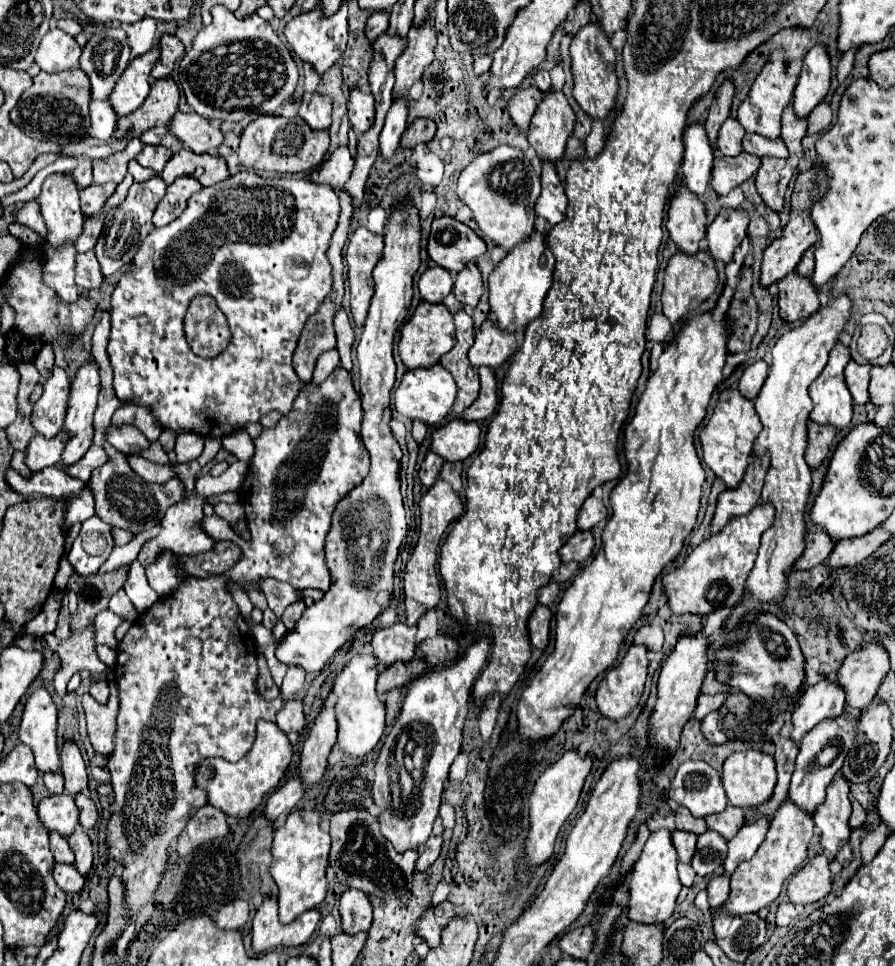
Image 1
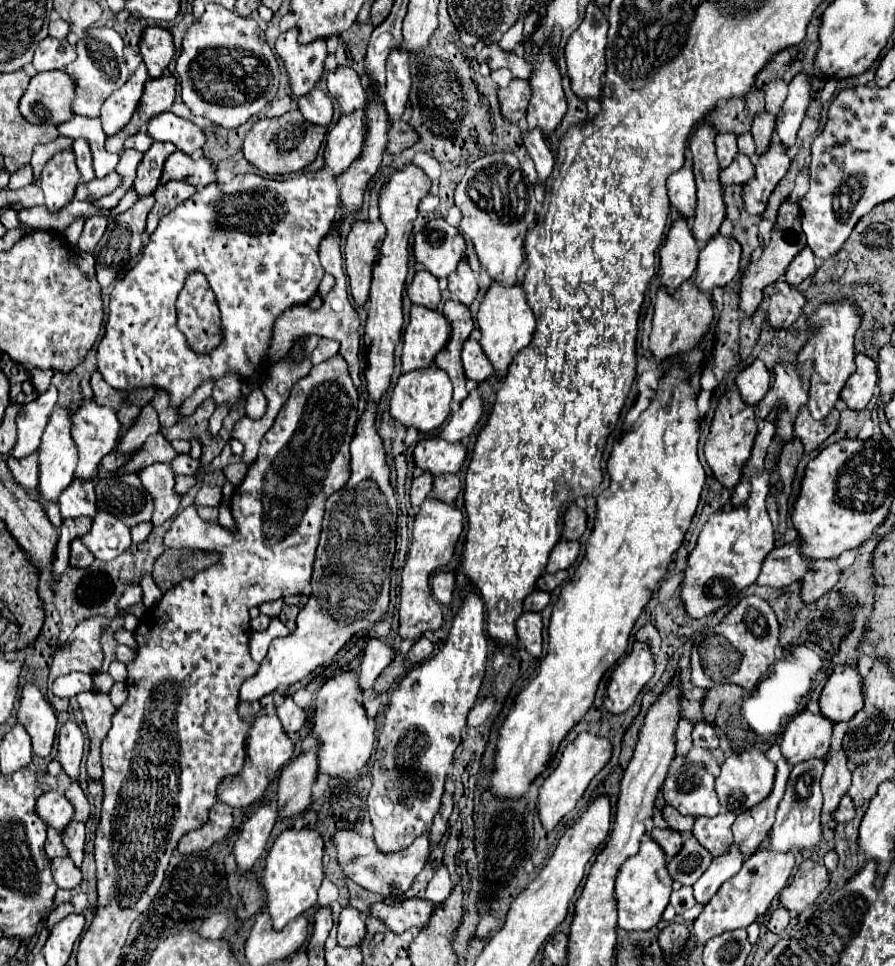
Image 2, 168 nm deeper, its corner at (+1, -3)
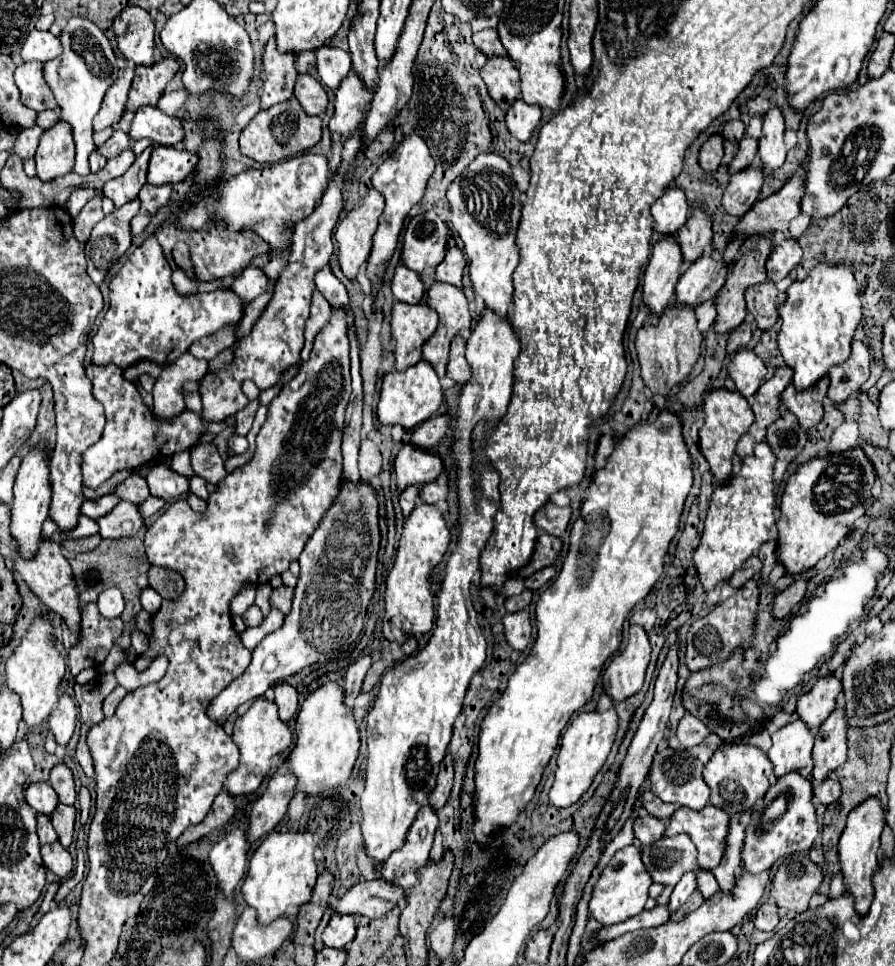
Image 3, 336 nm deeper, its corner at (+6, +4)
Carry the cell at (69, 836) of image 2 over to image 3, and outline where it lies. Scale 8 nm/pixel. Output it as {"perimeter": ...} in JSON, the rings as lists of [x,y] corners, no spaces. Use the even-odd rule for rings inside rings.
{"perimeter":[[[58,804],[56,810],[52,812],[52,826],[58,832],[58,840],[64,848],[68,848],[72,844],[72,836],[74,836],[74,818],[76,818],[76,808],[74,806],[66,806],[66,804]]]}

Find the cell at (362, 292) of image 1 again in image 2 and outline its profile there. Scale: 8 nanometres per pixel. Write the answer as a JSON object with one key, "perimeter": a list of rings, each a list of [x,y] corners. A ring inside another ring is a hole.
{"perimeter":[[[355,221],[345,237],[345,273],[349,277],[349,289],[359,307],[367,303],[369,297],[369,283],[371,283],[371,269],[377,261],[381,239],[385,239],[385,225],[381,221]]]}

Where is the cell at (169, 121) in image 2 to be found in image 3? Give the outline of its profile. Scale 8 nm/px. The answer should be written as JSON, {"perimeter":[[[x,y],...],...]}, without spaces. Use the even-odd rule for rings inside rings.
{"perimeter":[[[138,108],[132,118],[128,136],[130,140],[152,138],[162,146],[174,146],[176,142],[182,142],[184,130],[178,118],[166,116],[158,108]]]}

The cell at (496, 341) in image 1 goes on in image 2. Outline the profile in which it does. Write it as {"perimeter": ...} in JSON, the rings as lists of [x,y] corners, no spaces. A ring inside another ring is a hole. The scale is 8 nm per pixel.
{"perimeter":[[[477,339],[465,341],[461,359],[463,359],[463,369],[467,379],[481,383],[493,375],[493,367],[489,367],[489,359],[485,359],[485,353],[481,351],[481,343]]]}

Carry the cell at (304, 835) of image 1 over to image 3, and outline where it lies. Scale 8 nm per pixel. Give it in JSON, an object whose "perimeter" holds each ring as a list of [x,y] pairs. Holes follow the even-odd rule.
{"perimeter":[[[270,832],[254,850],[242,884],[242,894],[246,904],[256,910],[260,924],[266,926],[284,916],[290,906],[298,908],[310,900],[318,876],[314,848],[316,842],[312,832]]]}

